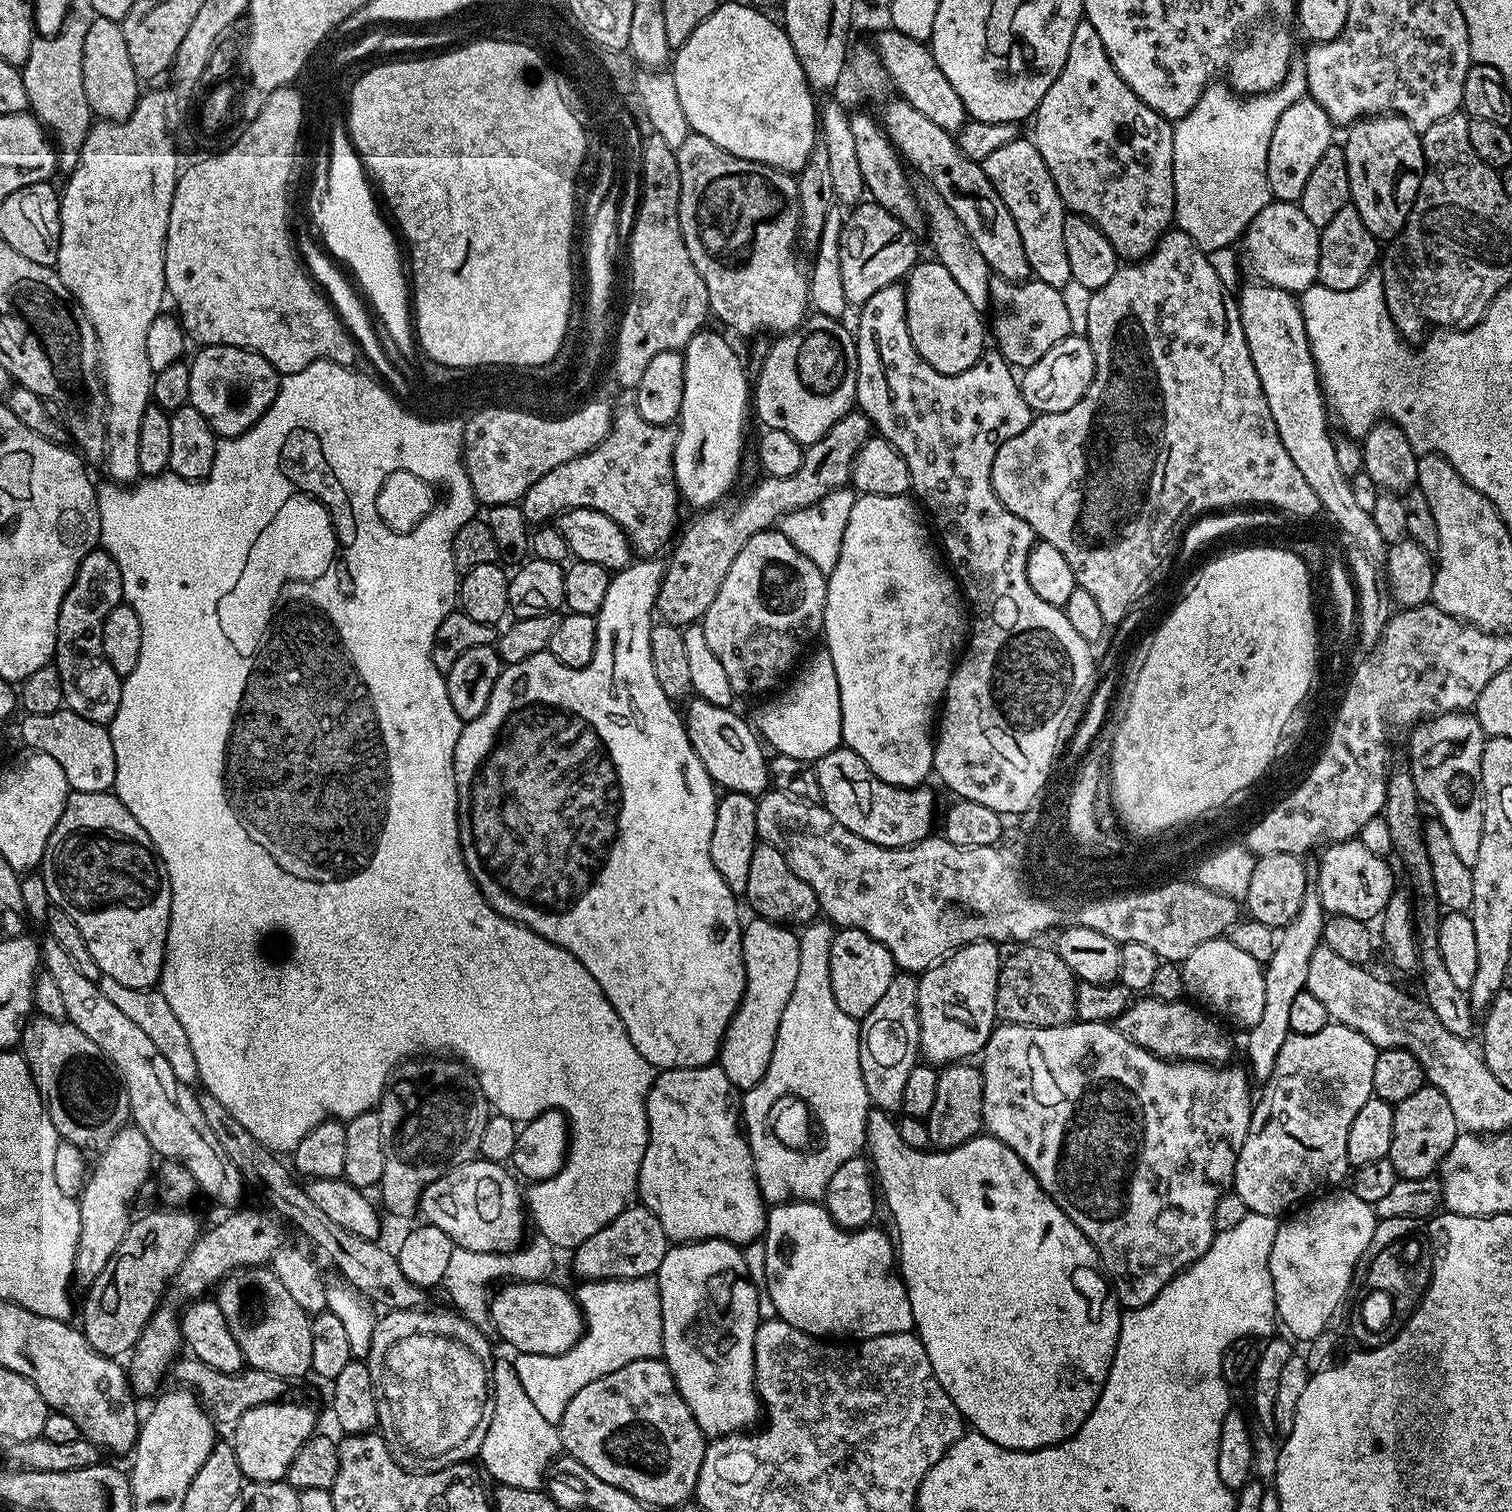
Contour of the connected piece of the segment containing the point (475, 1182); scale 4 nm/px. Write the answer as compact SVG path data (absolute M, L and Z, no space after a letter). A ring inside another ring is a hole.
M477 1158L451 1168L446 1175L439 1176L434 1182L427 1184L420 1196L419 1211L422 1216L424 1212L423 1219L427 1223L444 1230L453 1240L455 1247L483 1252L510 1252L519 1248L525 1239L526 1200L522 1195L522 1188L516 1185L515 1179L517 1180L517 1177L504 1164Z

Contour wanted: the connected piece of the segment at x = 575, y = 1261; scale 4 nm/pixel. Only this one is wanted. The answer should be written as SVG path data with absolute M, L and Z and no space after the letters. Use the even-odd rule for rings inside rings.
M636 1202L622 1210L614 1222L602 1226L598 1234L586 1238L571 1253L572 1268L584 1280L633 1280L652 1278L666 1258L670 1241L662 1222L643 1204Z

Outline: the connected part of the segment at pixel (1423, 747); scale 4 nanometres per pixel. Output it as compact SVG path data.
M1461 710L1421 719L1411 732L1407 767L1419 799L1436 811L1435 819L1446 830L1459 861L1472 869L1474 862L1478 862L1478 842L1482 842L1484 821L1482 750L1486 737L1482 726L1475 715Z

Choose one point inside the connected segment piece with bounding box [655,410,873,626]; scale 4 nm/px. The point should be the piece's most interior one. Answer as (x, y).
(706, 550)

